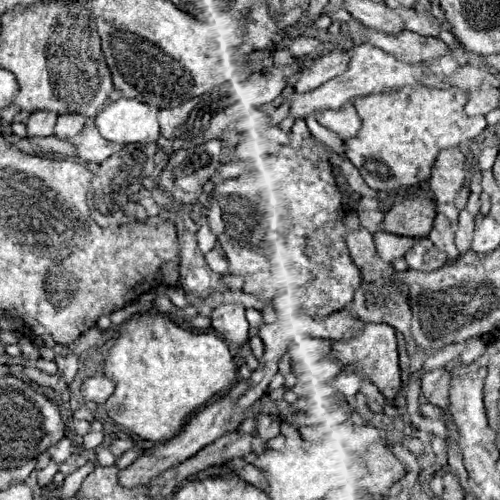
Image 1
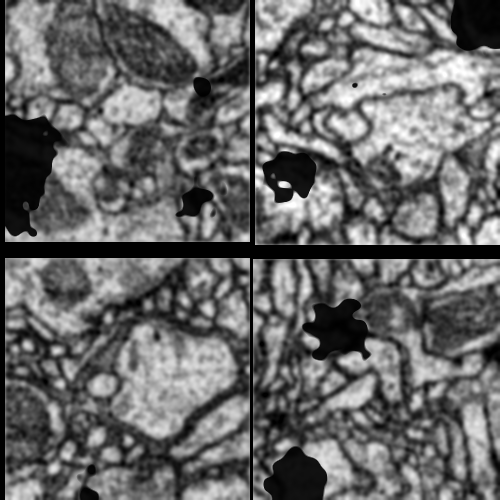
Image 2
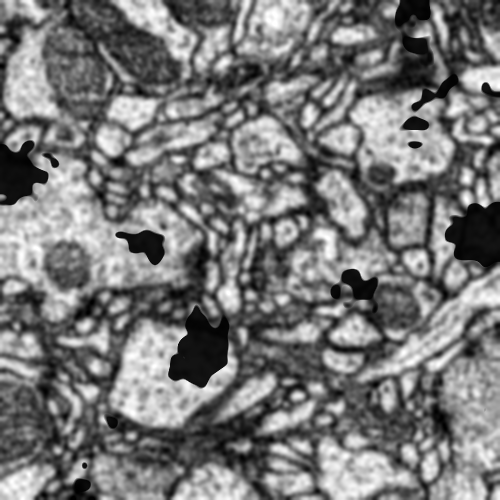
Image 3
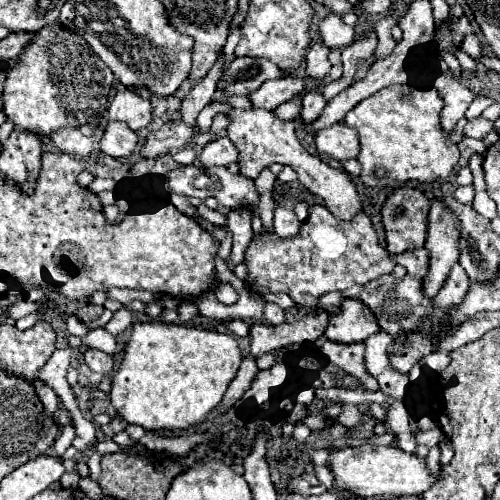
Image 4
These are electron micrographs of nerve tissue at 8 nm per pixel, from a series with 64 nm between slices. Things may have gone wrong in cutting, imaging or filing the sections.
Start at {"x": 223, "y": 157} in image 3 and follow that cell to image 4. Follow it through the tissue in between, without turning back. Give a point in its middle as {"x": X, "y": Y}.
{"x": 218, "y": 153}

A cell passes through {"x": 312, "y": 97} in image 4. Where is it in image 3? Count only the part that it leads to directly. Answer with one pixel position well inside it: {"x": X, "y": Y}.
{"x": 311, "y": 113}

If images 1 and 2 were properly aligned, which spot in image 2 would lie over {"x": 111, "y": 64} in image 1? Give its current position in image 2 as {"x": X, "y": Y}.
{"x": 113, "y": 49}

